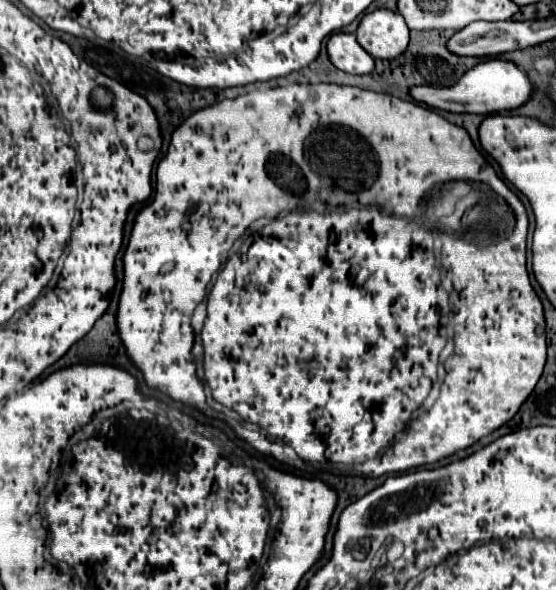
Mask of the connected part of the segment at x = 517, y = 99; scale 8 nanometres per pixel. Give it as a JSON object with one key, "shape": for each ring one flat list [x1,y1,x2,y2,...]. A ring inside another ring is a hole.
{"shape":[[489,59,477,63,473,69,469,69,453,87,413,87,411,97,415,101,421,101,429,107,453,111,453,113,501,113,511,111,527,103,533,93,533,83,527,77,523,69,519,69,513,61,503,59]]}

